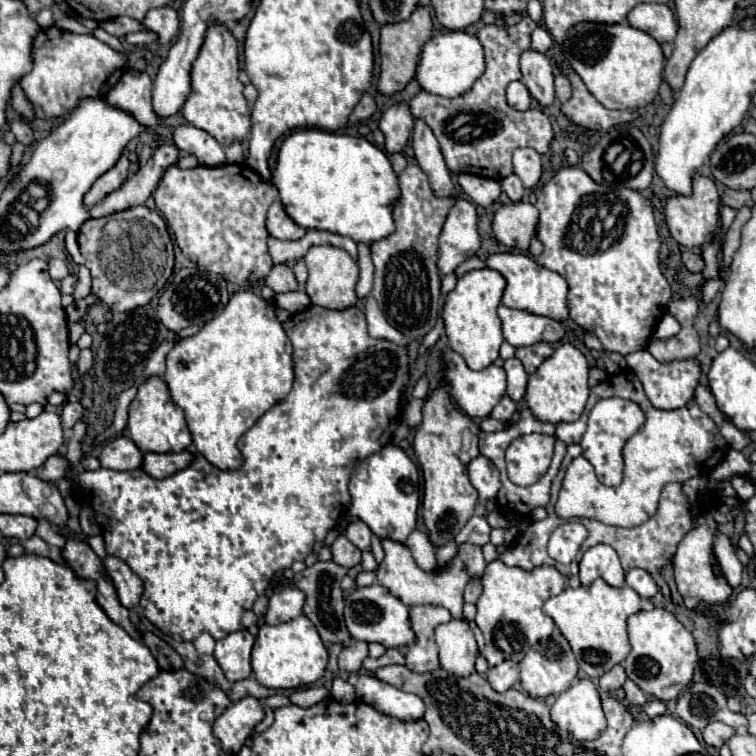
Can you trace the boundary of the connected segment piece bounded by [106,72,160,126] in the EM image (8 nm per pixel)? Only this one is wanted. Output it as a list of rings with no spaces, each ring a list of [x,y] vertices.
[[[146,72],[122,76],[106,98],[108,104],[130,112],[142,126],[156,126],[160,120],[152,110],[152,80]]]

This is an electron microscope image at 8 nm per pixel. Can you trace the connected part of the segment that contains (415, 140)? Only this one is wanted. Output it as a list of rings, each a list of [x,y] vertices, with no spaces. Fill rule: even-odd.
[[[422,118],[416,120],[414,132],[412,132],[412,148],[418,166],[428,174],[432,190],[436,196],[456,196],[456,188],[452,184],[452,178],[448,174],[444,156],[440,152],[438,140],[434,138],[434,132]]]

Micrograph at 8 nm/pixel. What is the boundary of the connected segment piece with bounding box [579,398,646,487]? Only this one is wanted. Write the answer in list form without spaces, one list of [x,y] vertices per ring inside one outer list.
[[[604,398],[592,408],[587,420],[586,434],[579,444],[582,447],[583,456],[596,468],[596,476],[602,484],[615,487],[622,482],[622,470],[624,470],[622,448],[626,440],[638,432],[644,420],[646,418],[642,408],[636,402],[624,400],[624,398]]]

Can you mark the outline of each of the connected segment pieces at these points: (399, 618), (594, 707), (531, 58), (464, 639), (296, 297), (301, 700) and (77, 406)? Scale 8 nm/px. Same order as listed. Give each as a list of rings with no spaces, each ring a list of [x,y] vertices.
[[[372,584],[366,588],[356,588],[346,594],[346,608],[344,608],[344,618],[348,632],[352,634],[354,640],[364,640],[364,642],[378,642],[386,648],[398,648],[398,646],[408,646],[416,640],[410,620],[408,620],[408,606],[404,606],[398,598],[394,598],[384,586]]]
[[[576,680],[552,706],[552,720],[576,740],[594,740],[606,730],[600,696],[592,680]]]
[[[528,48],[522,52],[520,70],[522,70],[522,82],[530,90],[532,98],[538,100],[538,104],[544,108],[550,106],[554,100],[554,72],[550,58],[542,52]]]
[[[450,620],[436,628],[436,644],[440,648],[440,666],[454,674],[466,676],[474,672],[474,662],[480,656],[478,644],[466,620]]]
[[[300,290],[298,292],[288,292],[288,294],[280,294],[280,296],[276,296],[276,302],[278,302],[278,306],[282,306],[282,308],[286,308],[290,312],[298,312],[298,310],[302,310],[302,308],[306,308],[310,304],[308,296],[302,294]]]
[[[312,686],[312,688],[302,688],[290,694],[290,702],[302,708],[310,708],[314,704],[318,704],[320,700],[328,698],[328,690],[324,686]]]
[[[66,402],[62,406],[62,426],[64,428],[72,428],[76,424],[76,420],[80,420],[84,416],[84,408],[80,402]]]

